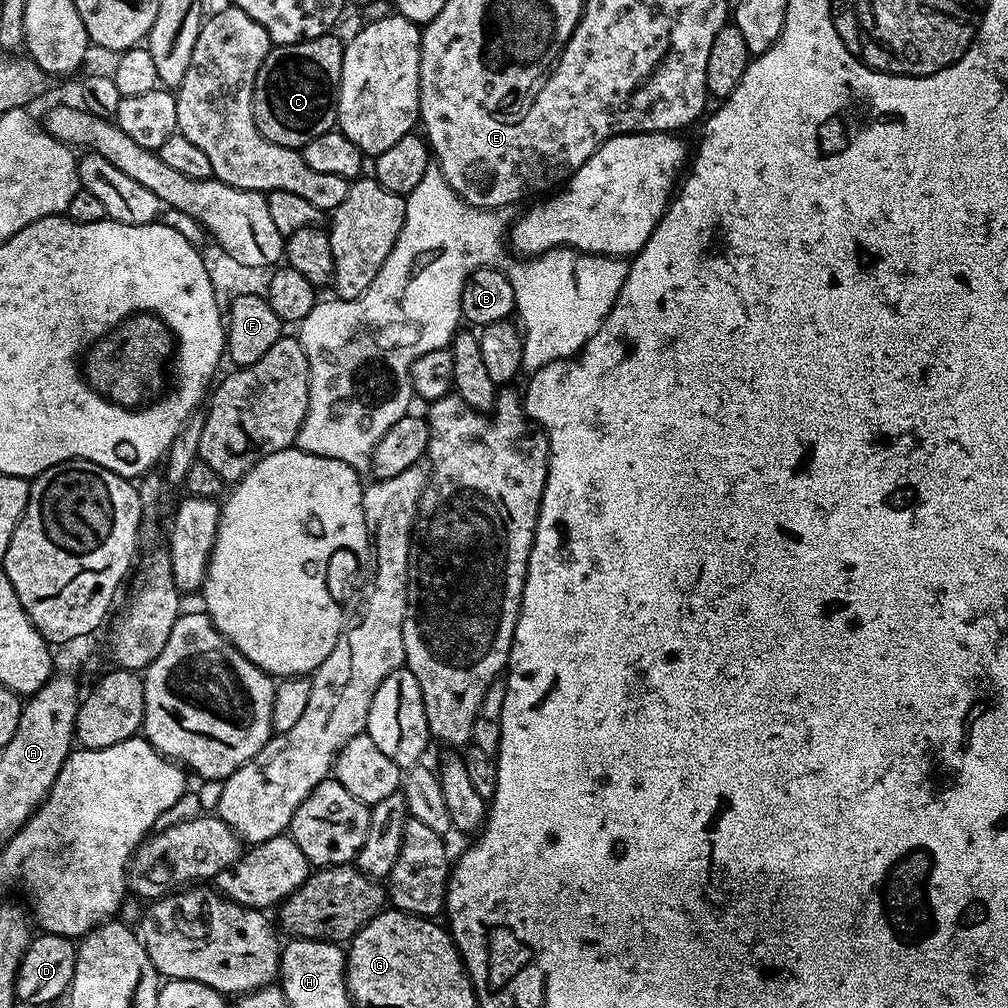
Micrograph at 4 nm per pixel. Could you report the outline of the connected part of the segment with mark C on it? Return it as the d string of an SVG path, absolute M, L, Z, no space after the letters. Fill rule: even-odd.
M329 34L313 40L303 40L297 44L282 44L269 51L268 57L264 59L258 70L258 78L254 82L252 95L254 122L267 140L287 148L300 150L306 142L333 131L337 127L336 111L342 78L344 45L343 39L339 40L336 34Z

